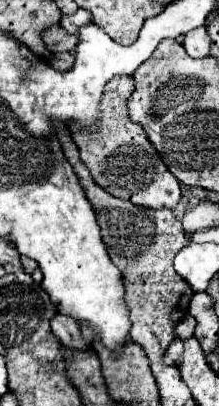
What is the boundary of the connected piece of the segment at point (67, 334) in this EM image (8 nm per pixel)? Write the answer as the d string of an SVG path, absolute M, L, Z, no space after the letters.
M57 314L55 318L51 318L51 330L61 340L63 346L77 348L77 350L87 350L87 344L81 340L79 326L77 326L77 322L73 318Z

